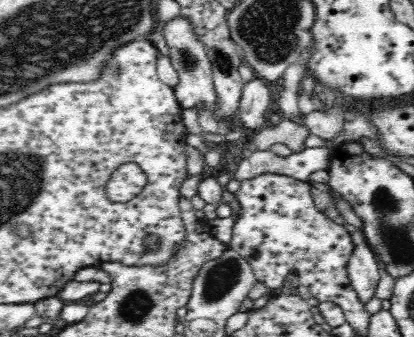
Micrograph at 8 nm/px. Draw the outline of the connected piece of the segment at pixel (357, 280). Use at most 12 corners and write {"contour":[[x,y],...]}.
{"contour":[[367,243],[357,245],[347,265],[360,303],[376,297],[378,260]]}

